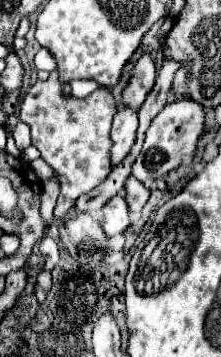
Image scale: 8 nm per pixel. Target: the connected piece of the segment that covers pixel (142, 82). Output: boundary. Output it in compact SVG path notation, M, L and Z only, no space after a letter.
M143 54L131 70L129 82L123 90L123 104L131 108L141 108L153 84L155 84L155 64L149 54Z

